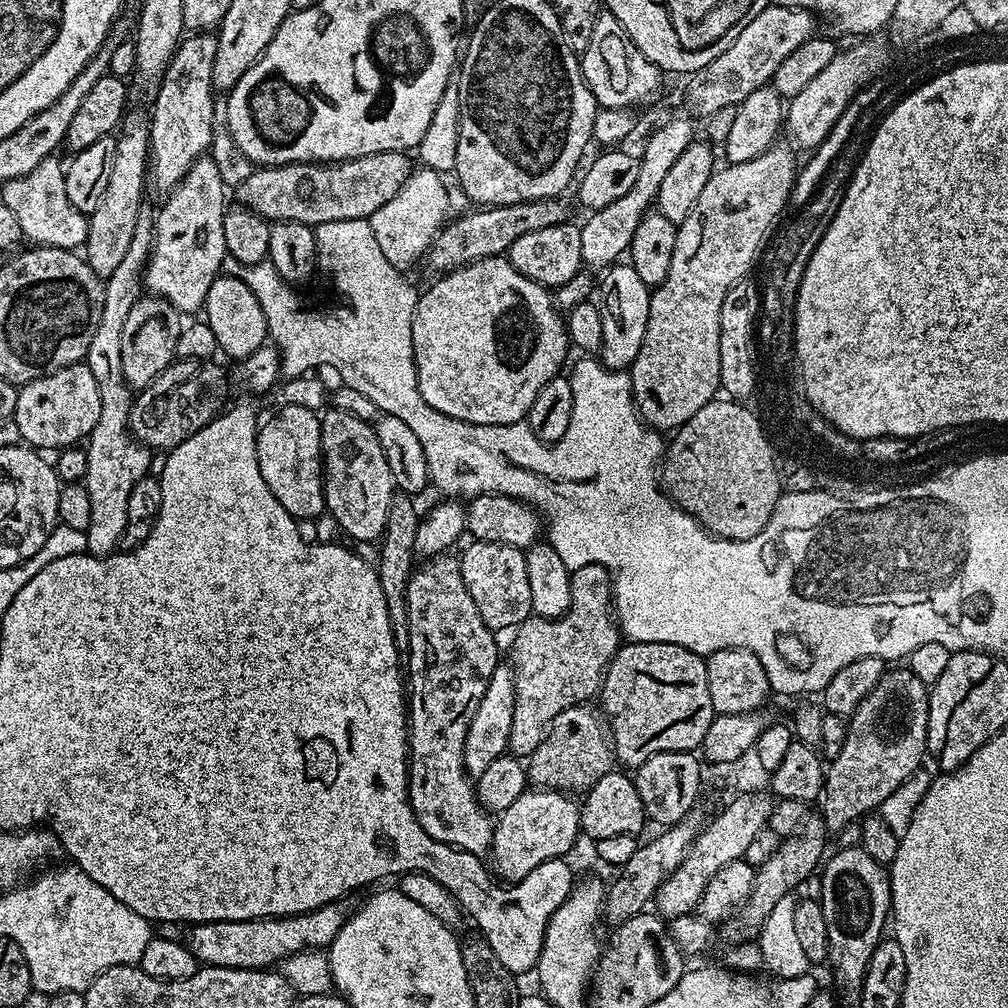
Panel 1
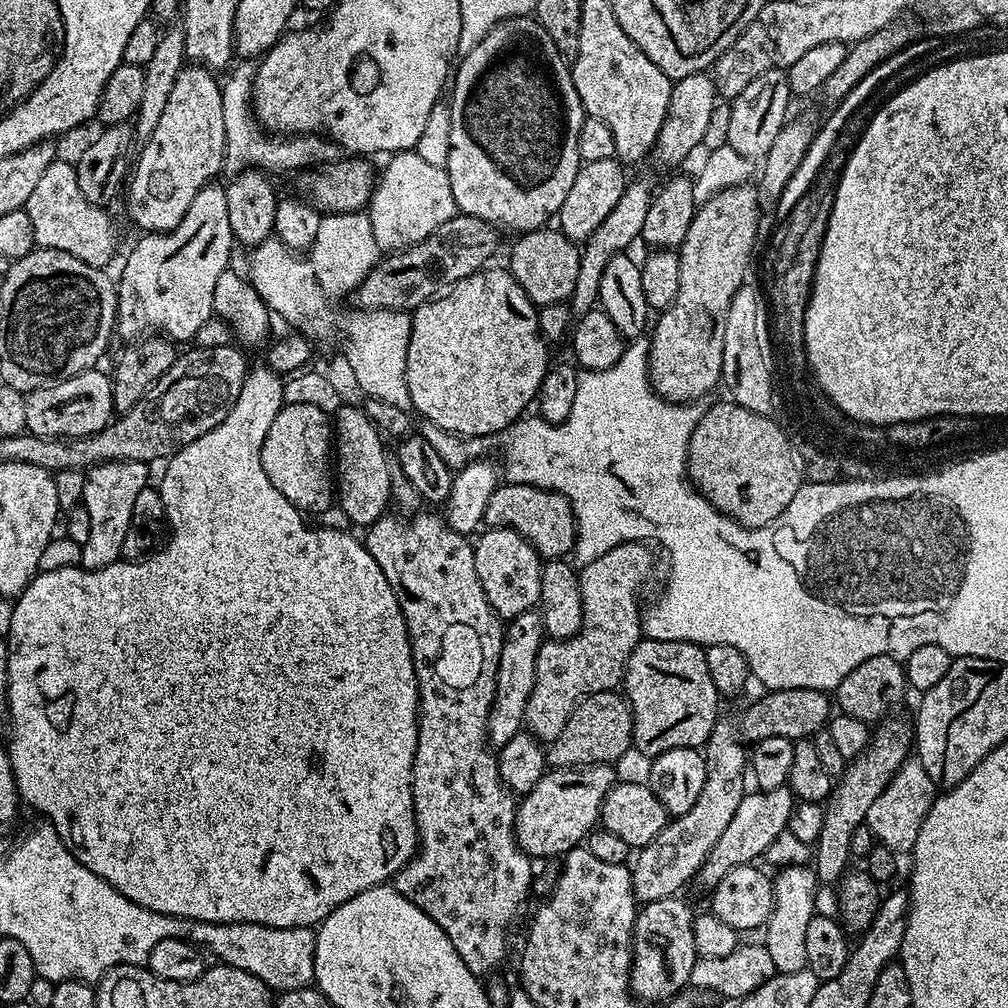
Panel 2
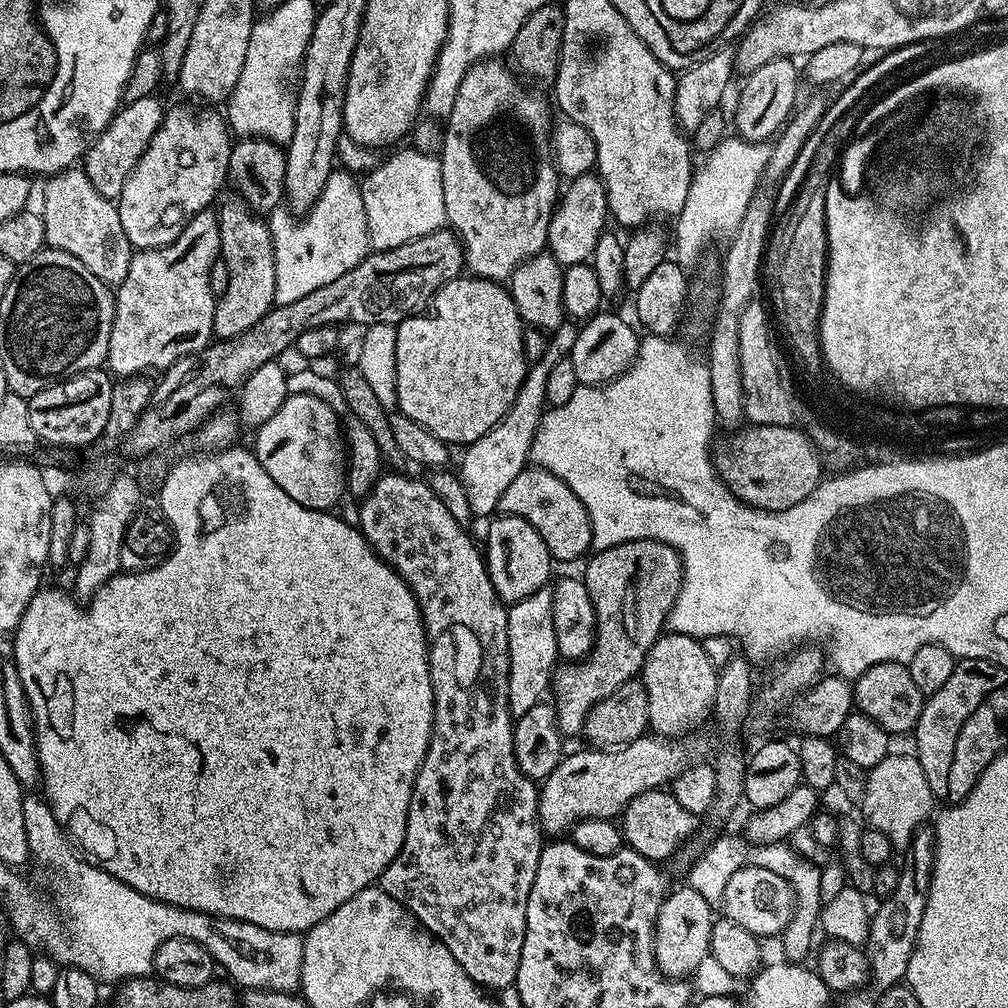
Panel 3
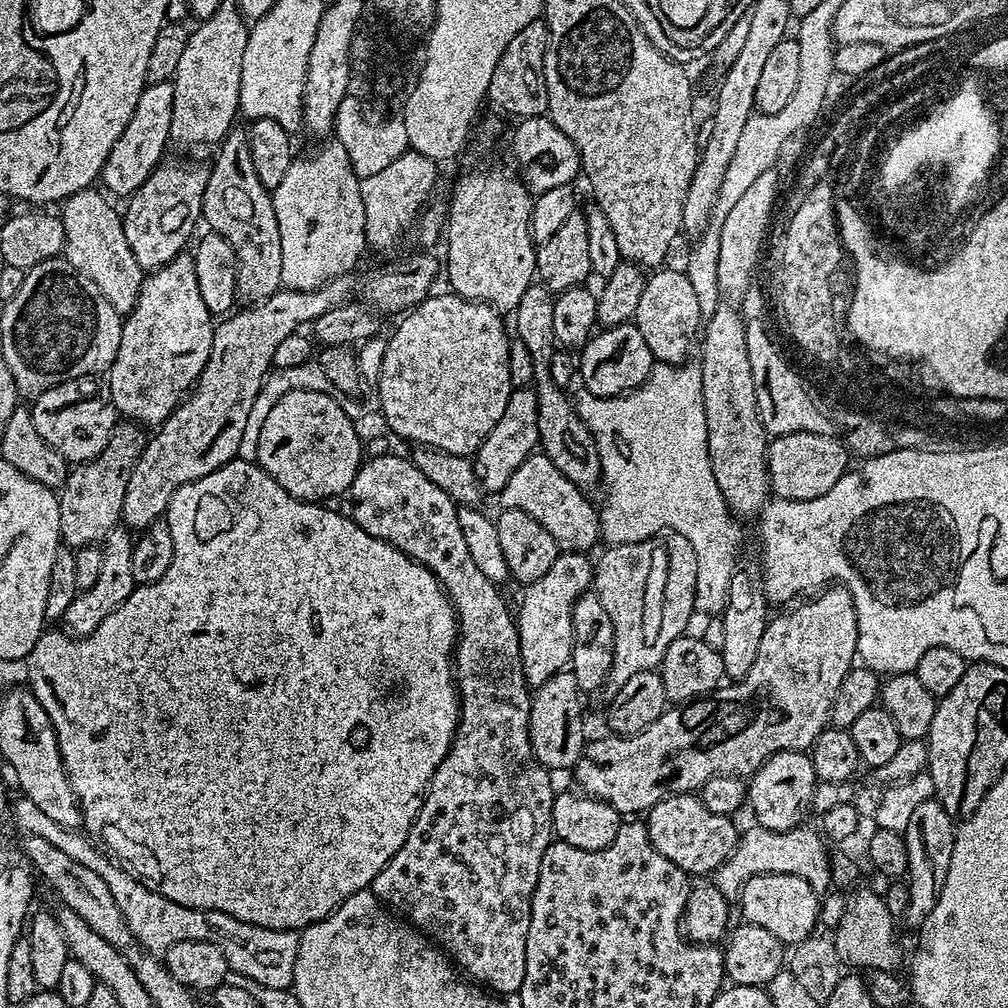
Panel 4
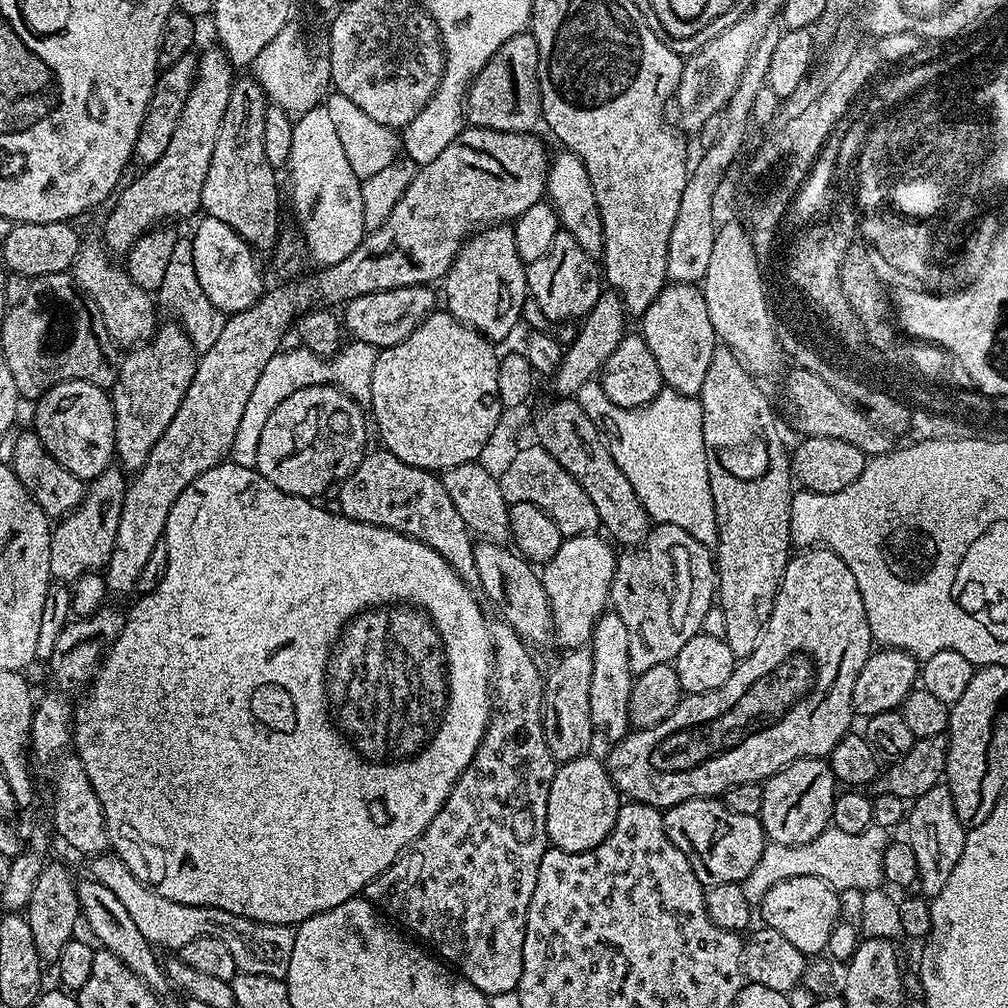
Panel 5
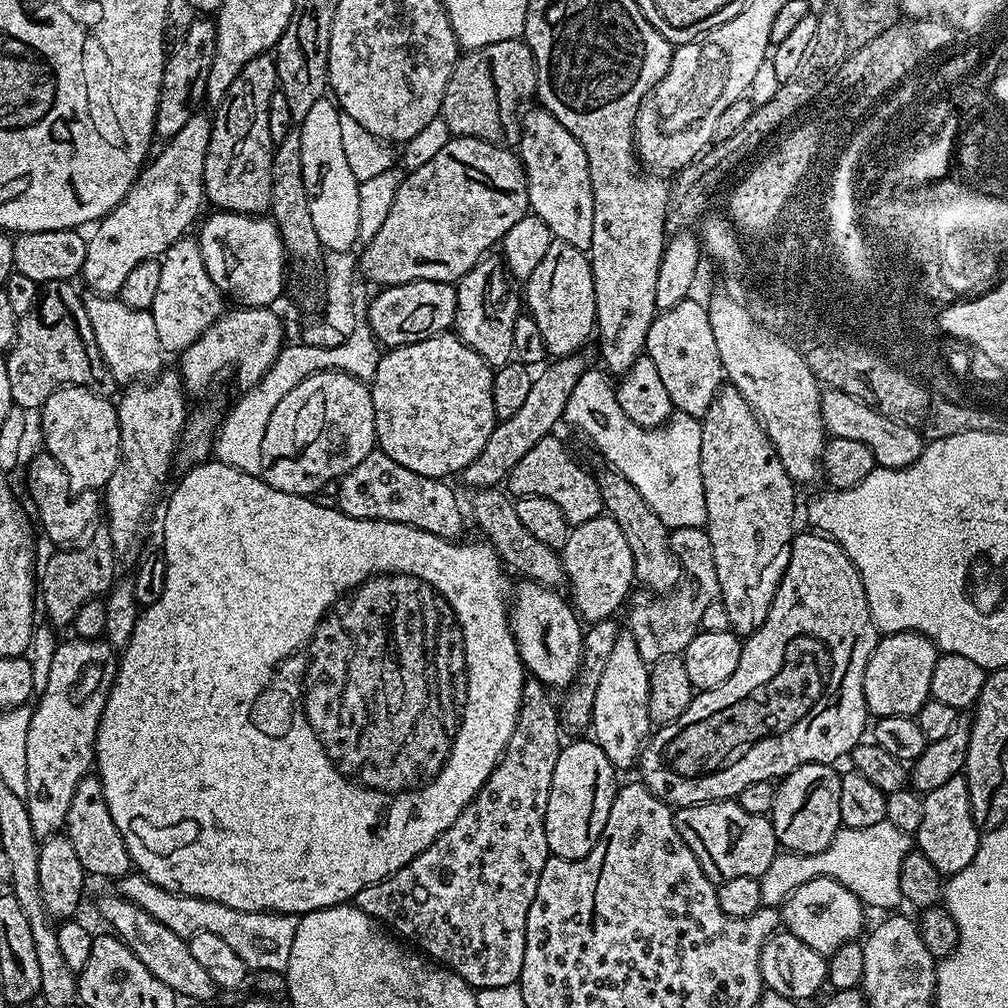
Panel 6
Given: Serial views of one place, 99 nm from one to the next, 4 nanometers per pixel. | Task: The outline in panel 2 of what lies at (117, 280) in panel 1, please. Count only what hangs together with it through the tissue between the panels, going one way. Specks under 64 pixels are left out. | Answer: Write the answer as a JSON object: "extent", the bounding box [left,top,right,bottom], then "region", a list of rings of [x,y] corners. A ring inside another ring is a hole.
{"extent":[80,460,149,568],"region":[[[111,460],[87,469],[82,506],[90,514],[90,538],[81,550],[80,564],[85,568],[105,568],[122,557],[122,542],[130,530],[134,498],[143,488],[149,487],[149,465],[143,460]]]}

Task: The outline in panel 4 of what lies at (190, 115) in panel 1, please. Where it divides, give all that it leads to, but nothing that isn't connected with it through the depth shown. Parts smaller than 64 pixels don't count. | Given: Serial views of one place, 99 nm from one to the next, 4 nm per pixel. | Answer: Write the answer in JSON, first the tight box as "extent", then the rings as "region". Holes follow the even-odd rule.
{"extent":[122,160,208,270],"region":[[[170,160],[161,162],[139,190],[127,197],[128,209],[122,212],[126,242],[130,242],[138,266],[145,270],[166,266],[181,255],[184,243],[193,239],[192,231],[202,220],[208,168],[192,160]]]}

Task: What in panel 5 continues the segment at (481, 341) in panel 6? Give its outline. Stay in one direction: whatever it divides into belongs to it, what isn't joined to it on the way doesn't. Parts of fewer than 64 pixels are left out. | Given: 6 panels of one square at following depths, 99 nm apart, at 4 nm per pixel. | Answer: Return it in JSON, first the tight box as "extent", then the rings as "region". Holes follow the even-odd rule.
{"extent":[442,226,530,342],"region":[[[485,226],[480,229],[479,232],[471,235],[465,240],[462,247],[460,247],[460,253],[456,255],[456,261],[450,266],[450,270],[442,277],[442,285],[444,284],[444,296],[442,292],[442,300],[446,303],[446,310],[454,318],[458,318],[458,322],[462,322],[466,326],[470,326],[475,330],[475,332],[480,332],[487,340],[493,342],[499,342],[499,340],[504,340],[512,331],[516,328],[516,323],[520,320],[520,311],[524,308],[524,299],[527,301],[529,299],[530,293],[528,290],[528,270],[526,263],[522,258],[519,257],[518,249],[515,246],[515,234],[513,229],[508,226]]]}

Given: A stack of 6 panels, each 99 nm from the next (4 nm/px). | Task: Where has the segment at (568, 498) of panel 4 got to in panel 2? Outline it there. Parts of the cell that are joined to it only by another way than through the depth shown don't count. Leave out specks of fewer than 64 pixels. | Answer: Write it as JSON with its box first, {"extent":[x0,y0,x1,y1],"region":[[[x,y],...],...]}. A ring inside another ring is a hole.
{"extent":[483,482,576,560],"region":[[[500,482],[486,505],[483,523],[488,528],[514,530],[529,540],[544,560],[567,557],[576,547],[576,519],[572,503],[562,494],[533,484]]]}

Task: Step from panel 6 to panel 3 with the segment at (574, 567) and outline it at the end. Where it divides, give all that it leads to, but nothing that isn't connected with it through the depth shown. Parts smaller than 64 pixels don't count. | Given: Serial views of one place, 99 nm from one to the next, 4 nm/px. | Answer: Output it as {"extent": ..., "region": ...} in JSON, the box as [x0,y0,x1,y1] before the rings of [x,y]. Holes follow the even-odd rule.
{"extent":[508,586,558,717],"region":[[[545,586],[530,598],[522,598],[508,608],[508,705],[513,717],[526,714],[526,710],[538,706],[549,695],[558,667],[558,642],[554,630],[552,588]]]}

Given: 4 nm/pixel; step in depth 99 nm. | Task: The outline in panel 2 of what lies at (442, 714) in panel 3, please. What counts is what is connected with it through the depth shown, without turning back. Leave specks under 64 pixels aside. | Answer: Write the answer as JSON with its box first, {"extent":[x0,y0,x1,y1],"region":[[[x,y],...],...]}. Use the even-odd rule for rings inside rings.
{"extent":[362,510,534,978],"region":[[[421,510],[421,511],[419,511],[419,512],[418,512],[418,513],[416,513],[416,514],[415,514],[415,515],[412,515],[412,516],[410,516],[410,517],[407,517],[407,519],[405,519],[405,517],[404,517],[404,516],[403,516],[403,515],[400,515],[400,514],[393,514],[393,515],[394,515],[394,516],[391,516],[391,514],[385,514],[385,515],[382,515],[382,516],[380,516],[380,517],[378,517],[378,519],[376,519],[376,521],[375,521],[375,522],[374,522],[374,523],[372,523],[372,524],[369,524],[369,525],[367,525],[367,528],[366,528],[366,531],[365,531],[365,532],[368,532],[368,533],[366,533],[366,534],[365,534],[365,536],[362,536],[362,542],[363,542],[363,543],[364,543],[364,545],[365,545],[365,546],[366,546],[366,550],[367,550],[367,551],[368,551],[368,552],[369,552],[369,554],[370,554],[370,555],[371,555],[371,556],[372,556],[372,557],[373,557],[373,558],[374,558],[374,562],[378,562],[378,566],[382,566],[382,574],[386,574],[386,582],[390,582],[390,586],[391,586],[391,587],[392,587],[392,589],[393,589],[393,590],[394,590],[394,594],[395,594],[395,595],[396,595],[396,597],[397,597],[397,598],[398,598],[398,606],[399,606],[399,607],[400,607],[400,609],[401,609],[401,610],[402,610],[402,614],[403,614],[403,615],[404,615],[404,621],[405,621],[405,622],[406,622],[406,626],[407,626],[407,627],[408,627],[408,637],[409,637],[409,638],[410,638],[410,642],[411,642],[411,643],[412,643],[412,661],[413,661],[413,662],[414,662],[414,670],[415,670],[415,671],[416,671],[416,685],[417,685],[417,686],[418,686],[418,690],[419,690],[419,691],[420,691],[420,725],[419,725],[419,726],[418,726],[418,746],[417,746],[417,747],[416,747],[416,753],[415,753],[415,754],[414,754],[414,762],[413,762],[413,763],[412,763],[412,801],[413,801],[413,802],[414,802],[414,810],[415,810],[415,811],[416,811],[416,831],[417,831],[417,833],[418,833],[418,854],[417,854],[417,855],[415,855],[415,856],[413,856],[413,857],[412,857],[412,859],[411,859],[411,860],[409,860],[409,861],[408,861],[408,863],[407,863],[407,864],[405,864],[405,865],[404,865],[404,867],[402,867],[402,868],[400,868],[400,869],[399,869],[399,870],[397,870],[397,871],[396,871],[396,875],[395,875],[395,877],[394,877],[394,886],[395,886],[395,888],[396,888],[396,889],[397,889],[397,890],[398,890],[398,894],[402,894],[402,898],[406,898],[406,899],[407,899],[407,900],[409,900],[409,901],[410,901],[410,902],[414,902],[414,906],[418,906],[418,910],[422,910],[422,911],[423,911],[423,912],[425,912],[425,913],[426,913],[426,915],[427,915],[427,916],[429,916],[429,917],[430,917],[430,918],[434,918],[434,922],[438,922],[438,926],[442,926],[442,930],[446,930],[446,938],[450,938],[450,942],[454,942],[454,950],[458,950],[458,954],[459,954],[459,955],[460,955],[460,957],[461,957],[461,958],[462,958],[462,962],[466,962],[466,966],[467,966],[467,967],[468,967],[468,969],[469,969],[469,970],[470,970],[470,971],[471,971],[471,972],[473,972],[473,974],[475,974],[475,976],[479,976],[479,977],[481,977],[481,978],[484,978],[484,977],[487,977],[487,976],[488,976],[488,975],[489,975],[489,974],[492,974],[492,973],[488,973],[488,974],[487,974],[487,972],[492,972],[492,971],[494,971],[494,970],[495,970],[495,968],[496,968],[496,967],[498,967],[498,966],[499,966],[499,964],[500,964],[500,963],[502,963],[502,962],[503,962],[503,960],[504,960],[504,959],[506,959],[506,958],[507,958],[507,956],[508,956],[508,927],[510,927],[510,926],[511,926],[511,924],[512,924],[512,919],[514,919],[514,918],[515,918],[515,916],[516,916],[516,915],[518,915],[518,914],[519,914],[519,912],[520,912],[520,907],[522,907],[522,906],[523,906],[523,904],[524,904],[524,899],[526,899],[526,898],[527,898],[527,896],[528,896],[528,891],[529,891],[529,892],[530,892],[530,893],[531,893],[531,892],[532,892],[532,891],[533,891],[533,888],[534,888],[534,871],[533,871],[533,872],[532,872],[532,864],[533,864],[533,861],[532,861],[532,860],[531,860],[531,859],[530,859],[530,858],[529,858],[529,857],[528,857],[528,855],[527,855],[527,854],[526,854],[526,853],[524,853],[524,852],[523,852],[523,851],[522,851],[522,850],[521,850],[521,849],[520,849],[520,844],[519,844],[519,843],[518,843],[518,842],[517,842],[517,840],[516,840],[516,810],[517,810],[517,807],[518,807],[518,800],[517,800],[517,797],[516,797],[516,796],[515,796],[515,795],[514,795],[514,793],[512,793],[512,791],[510,791],[510,790],[509,790],[509,788],[507,788],[507,787],[506,787],[506,786],[505,786],[505,784],[504,784],[504,783],[503,783],[503,782],[502,782],[502,778],[501,778],[501,777],[500,777],[500,771],[499,771],[499,770],[498,770],[498,766],[497,766],[497,765],[496,765],[496,756],[495,756],[495,755],[494,755],[494,752],[493,752],[493,749],[492,749],[492,748],[491,748],[491,747],[490,747],[490,745],[489,745],[489,742],[488,742],[488,715],[489,715],[489,714],[490,714],[490,710],[491,710],[491,709],[492,709],[492,703],[493,703],[493,702],[494,702],[494,690],[495,690],[495,689],[496,689],[496,675],[497,675],[497,674],[498,674],[498,658],[499,658],[499,657],[500,657],[500,655],[501,655],[501,654],[502,654],[502,642],[503,642],[503,641],[504,641],[504,629],[505,629],[505,625],[504,625],[504,624],[503,624],[503,623],[502,623],[502,620],[501,620],[501,617],[499,617],[499,616],[497,616],[497,614],[496,614],[496,612],[495,612],[495,610],[493,610],[493,608],[492,608],[492,607],[491,607],[491,606],[490,606],[490,602],[489,602],[489,601],[488,601],[488,599],[487,599],[487,598],[486,598],[486,594],[485,594],[485,593],[484,593],[484,591],[483,591],[483,590],[482,590],[482,582],[478,582],[478,570],[474,570],[474,544],[473,544],[473,541],[472,541],[472,540],[471,540],[471,539],[469,539],[469,537],[468,537],[468,536],[467,536],[467,535],[464,535],[464,534],[462,534],[462,533],[456,533],[456,532],[455,532],[455,531],[454,531],[454,530],[452,530],[452,529],[450,529],[450,528],[448,528],[448,526],[447,526],[447,524],[445,524],[445,519],[444,519],[444,517],[443,517],[443,515],[440,515],[440,514],[437,514],[437,513],[436,513],[436,516],[435,516],[435,514],[434,514],[434,513],[432,513],[432,512],[428,512],[428,511],[432,511],[432,510]]]}

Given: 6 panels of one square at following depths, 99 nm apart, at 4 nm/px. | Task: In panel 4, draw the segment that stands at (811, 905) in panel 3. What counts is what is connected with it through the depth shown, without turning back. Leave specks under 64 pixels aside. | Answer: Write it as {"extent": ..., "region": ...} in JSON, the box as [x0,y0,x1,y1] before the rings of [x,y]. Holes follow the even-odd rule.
{"extent":[735,826,832,894],"region":[[[752,826],[745,836],[743,833],[739,837],[735,850],[736,864],[751,864],[756,870],[760,870],[763,864],[772,864],[772,868],[792,868],[792,874],[798,878],[806,878],[806,882],[810,882],[810,886],[818,894],[829,891],[832,883],[832,867],[828,864],[829,845],[815,827],[804,827],[797,826],[785,832],[775,832]]]}

